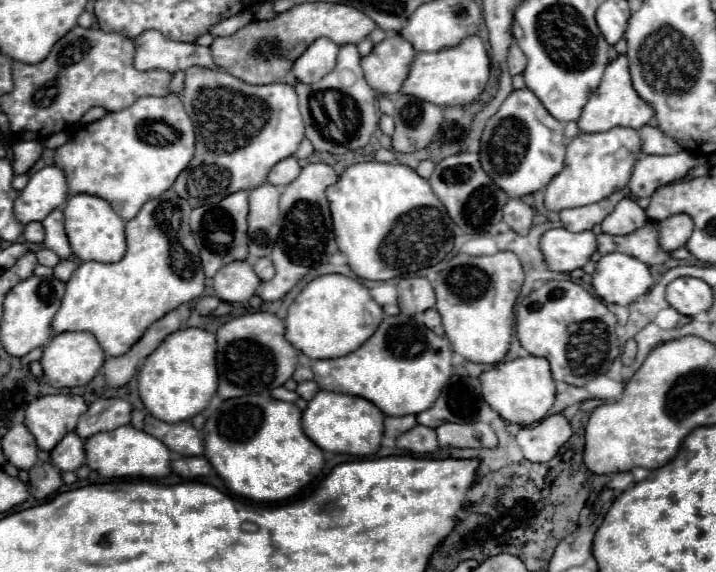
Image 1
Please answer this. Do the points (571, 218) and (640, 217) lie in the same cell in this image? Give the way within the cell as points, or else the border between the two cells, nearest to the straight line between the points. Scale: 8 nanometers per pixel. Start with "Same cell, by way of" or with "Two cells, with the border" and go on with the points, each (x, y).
Two cells, with the border (599, 228), (605, 217), (615, 210), (617, 203), (628, 196)

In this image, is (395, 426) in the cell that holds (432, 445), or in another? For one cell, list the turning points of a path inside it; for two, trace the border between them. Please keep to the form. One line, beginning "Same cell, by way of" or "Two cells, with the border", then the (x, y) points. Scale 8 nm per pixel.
Two cells, with the border (394, 442), (399, 435), (410, 431), (418, 424)

